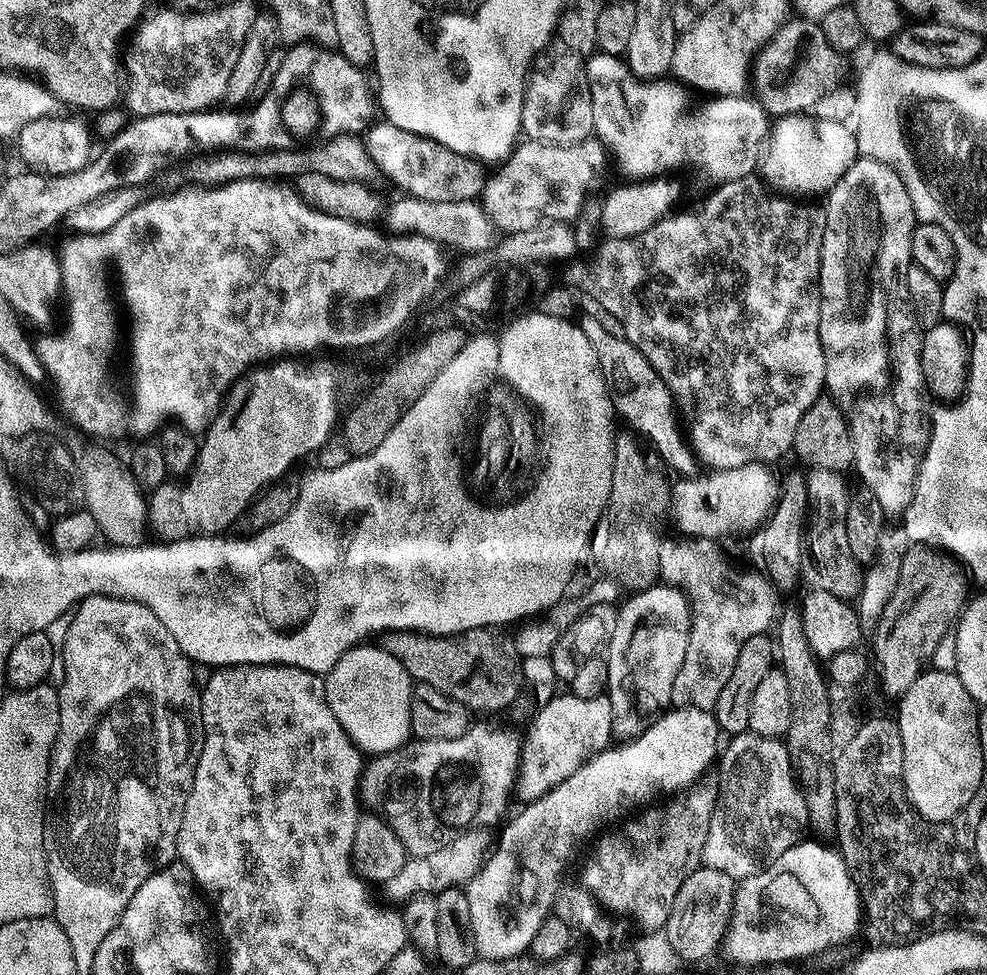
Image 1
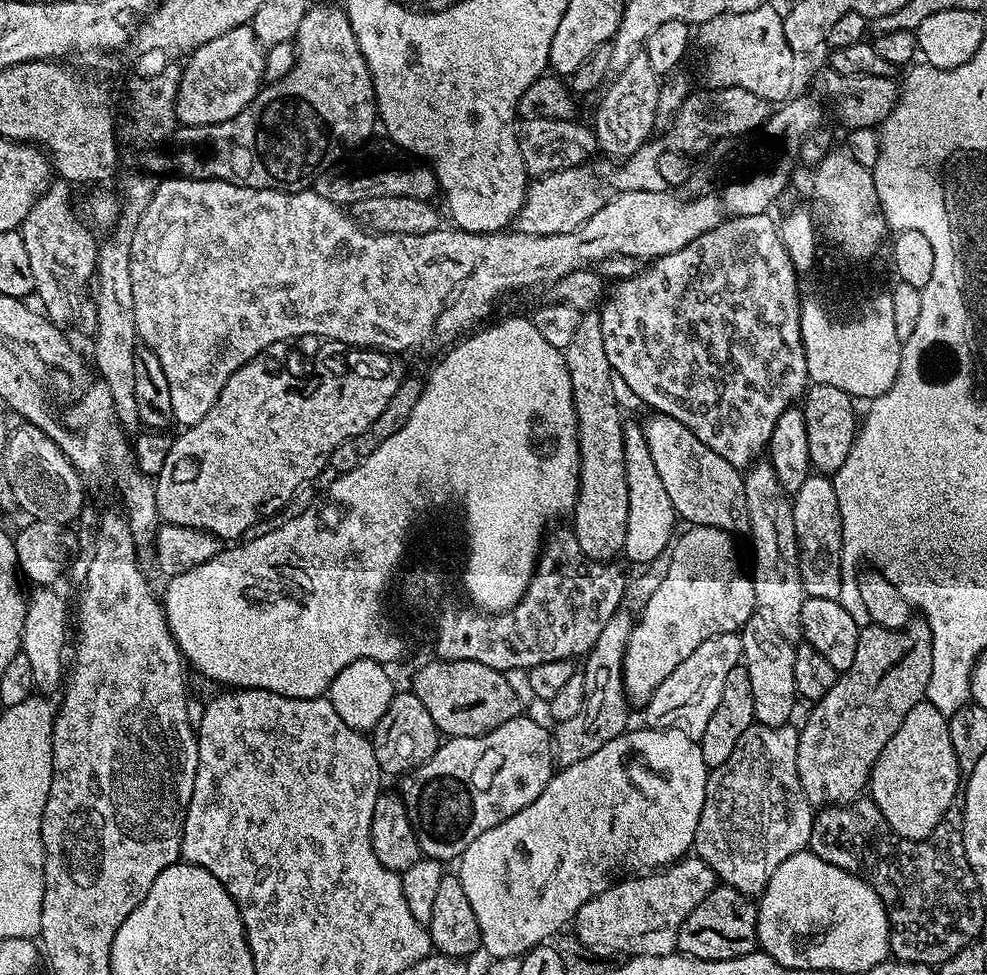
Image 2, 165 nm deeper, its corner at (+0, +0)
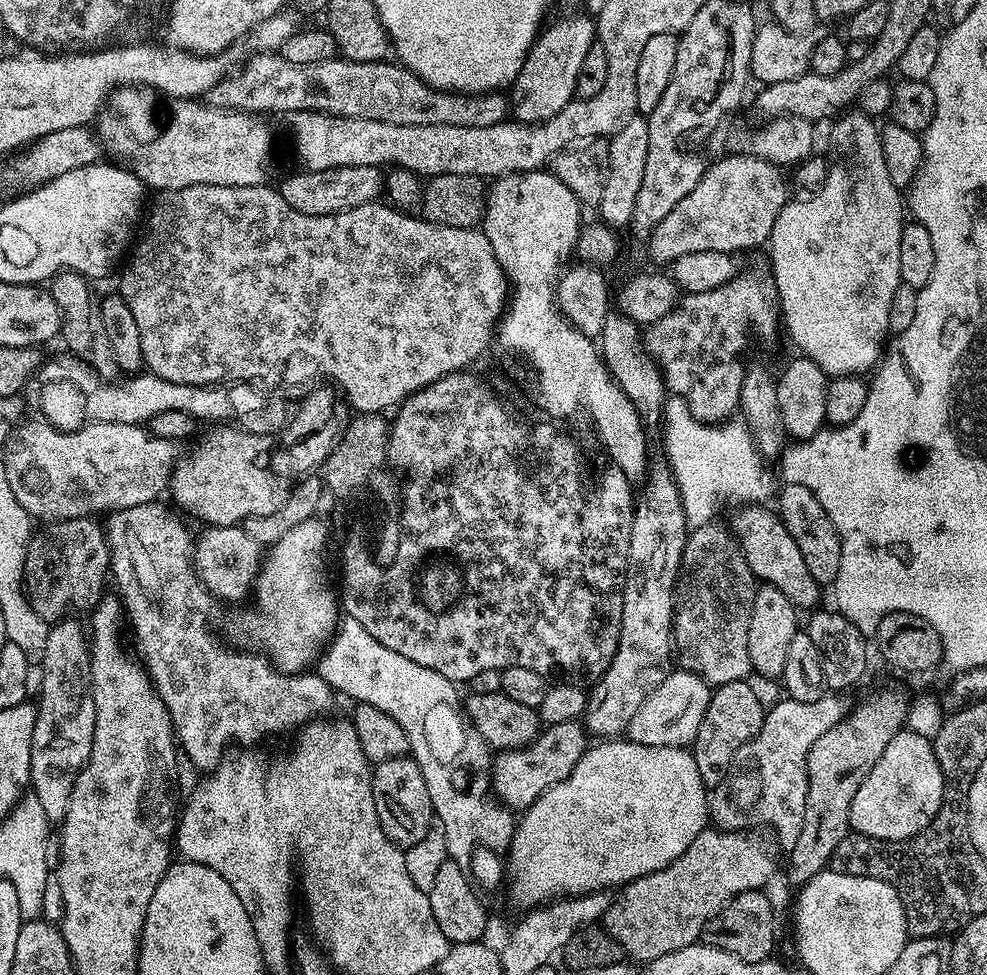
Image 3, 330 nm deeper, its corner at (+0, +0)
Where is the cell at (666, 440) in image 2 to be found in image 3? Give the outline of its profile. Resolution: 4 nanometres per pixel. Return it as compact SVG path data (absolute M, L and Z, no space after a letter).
M758 503L737 507L732 520L730 519L732 535L739 540L740 549L744 552L746 562L756 575L757 581L772 584L778 590L782 590L782 594L786 594L786 598L790 598L790 602L798 610L815 609L819 605L816 603L820 600L822 585L816 581L814 574L810 574L798 546L794 543L794 538L790 538L779 515L773 509L771 512L764 507L768 506Z

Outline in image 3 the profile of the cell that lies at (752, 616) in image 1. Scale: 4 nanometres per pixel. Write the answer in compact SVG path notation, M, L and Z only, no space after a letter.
M683 670L669 672L667 678L649 694L646 702L638 706L638 714L630 718L627 739L642 746L687 749L698 734L698 726L702 726L712 694L713 689L701 676Z

